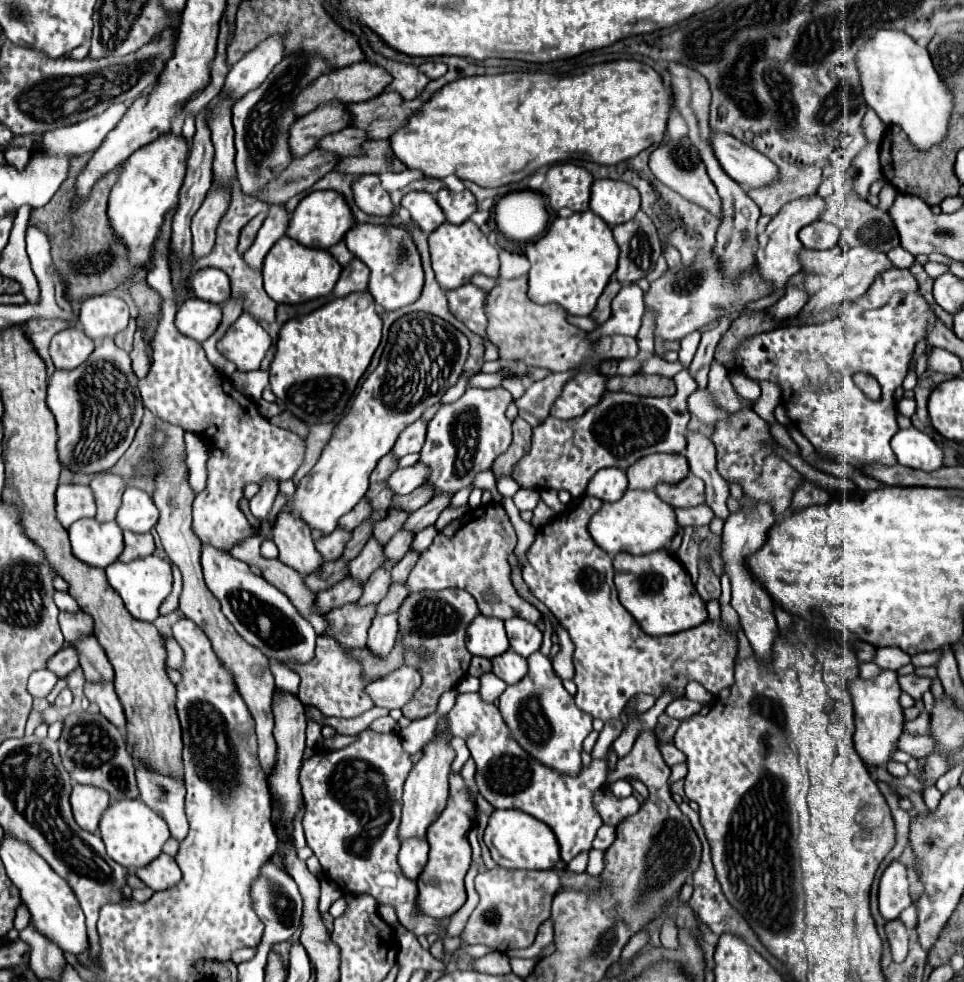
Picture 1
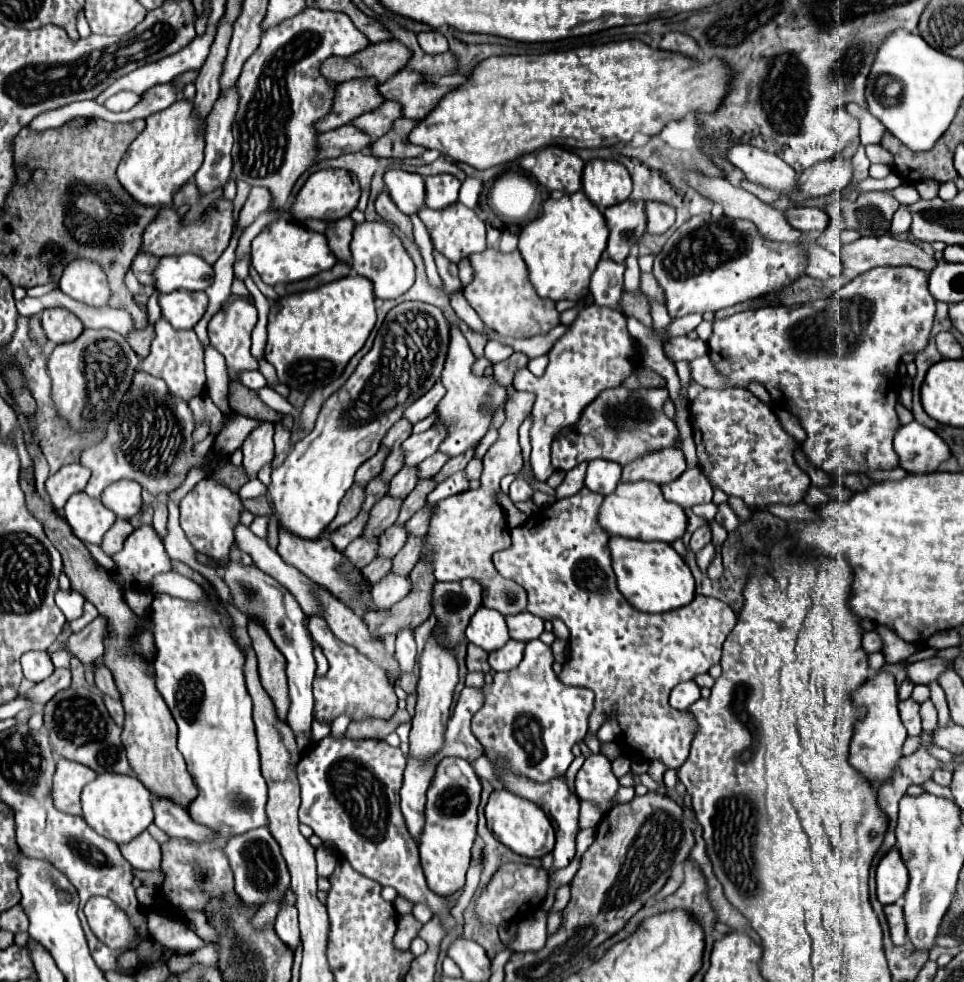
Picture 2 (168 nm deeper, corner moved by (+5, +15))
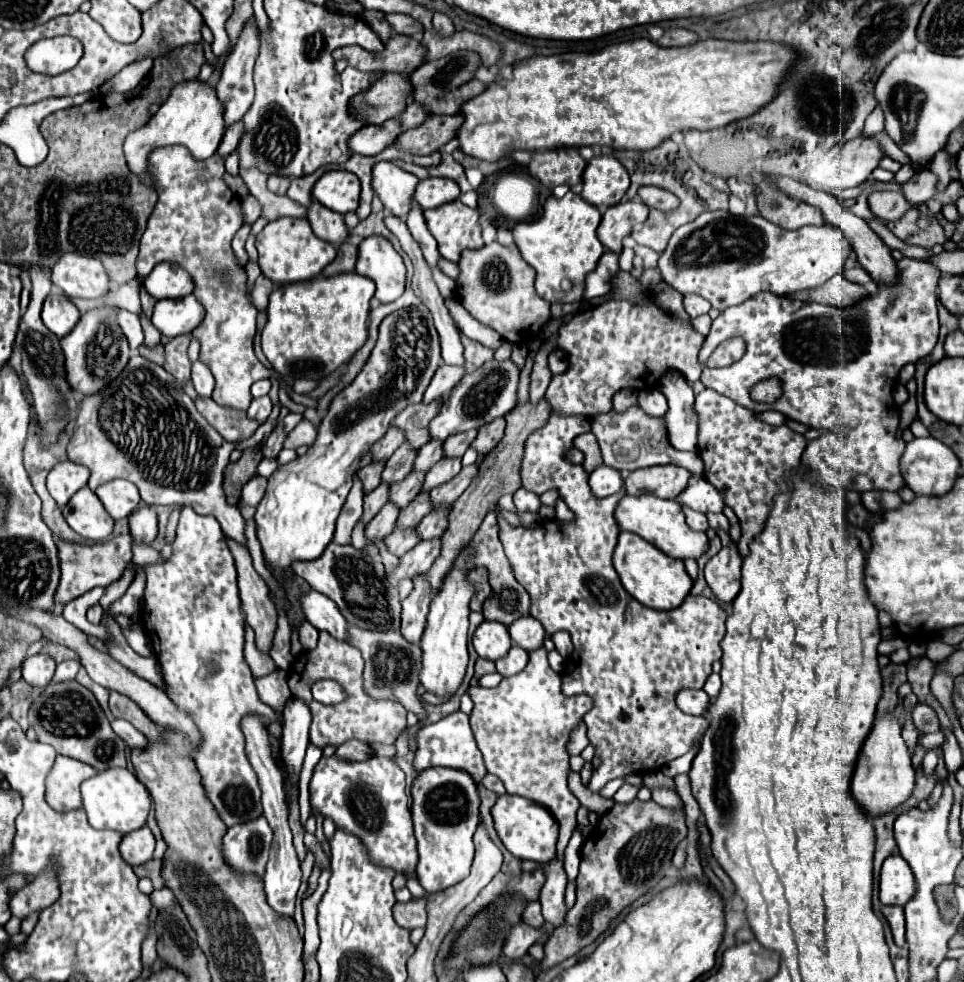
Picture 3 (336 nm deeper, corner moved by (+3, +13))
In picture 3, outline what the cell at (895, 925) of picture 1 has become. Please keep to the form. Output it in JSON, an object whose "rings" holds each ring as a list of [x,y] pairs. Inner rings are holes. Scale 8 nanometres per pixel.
{"rings":[[[882,907],[882,915],[890,923],[894,943],[898,947],[904,947],[906,945],[906,939],[904,939],[904,909],[902,907]]]}

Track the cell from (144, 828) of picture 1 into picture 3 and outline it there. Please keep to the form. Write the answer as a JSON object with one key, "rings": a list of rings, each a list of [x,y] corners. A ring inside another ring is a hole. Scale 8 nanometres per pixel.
{"rings":[[[106,769],[82,783],[84,811],[94,829],[112,829],[122,835],[146,825],[150,813],[150,793],[128,769]]]}

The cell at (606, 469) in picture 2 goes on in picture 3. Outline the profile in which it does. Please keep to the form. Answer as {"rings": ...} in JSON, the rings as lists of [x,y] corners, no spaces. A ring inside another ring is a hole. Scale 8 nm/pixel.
{"rings":[[[600,465],[590,473],[590,489],[596,497],[608,497],[624,487],[620,473],[608,465]]]}

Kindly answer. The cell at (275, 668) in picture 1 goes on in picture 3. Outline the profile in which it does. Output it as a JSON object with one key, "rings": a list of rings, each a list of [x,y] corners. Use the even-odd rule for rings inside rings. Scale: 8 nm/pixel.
{"rings":[[[96,587],[88,593],[84,593],[80,599],[68,603],[68,607],[64,607],[64,619],[68,619],[70,623],[74,623],[76,627],[80,627],[86,635],[90,637],[96,637],[100,641],[108,641],[110,639],[110,633],[106,629],[102,629],[102,625],[92,625],[88,619],[86,619],[86,611],[96,605],[100,601],[100,597],[104,595],[104,589],[102,587]]]}

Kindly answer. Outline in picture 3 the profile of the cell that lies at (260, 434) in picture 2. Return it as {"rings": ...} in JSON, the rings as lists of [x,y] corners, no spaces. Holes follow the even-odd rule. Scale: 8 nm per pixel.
{"rings":[[[258,397],[258,399],[252,399],[250,407],[248,407],[248,417],[252,419],[258,419],[258,421],[266,421],[270,417],[270,411],[272,411],[272,401],[270,397]]]}

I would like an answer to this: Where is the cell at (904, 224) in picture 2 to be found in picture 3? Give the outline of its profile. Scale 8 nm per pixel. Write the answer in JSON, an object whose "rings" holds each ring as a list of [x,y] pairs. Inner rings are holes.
{"rings":[[[920,171],[920,173],[914,173],[914,177],[908,183],[902,185],[902,191],[904,191],[904,197],[916,205],[916,201],[934,197],[936,187],[938,187],[938,177],[932,171]]]}

